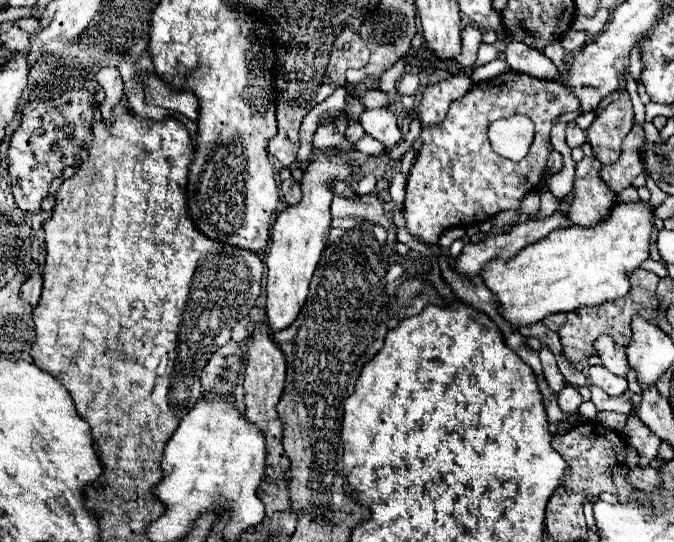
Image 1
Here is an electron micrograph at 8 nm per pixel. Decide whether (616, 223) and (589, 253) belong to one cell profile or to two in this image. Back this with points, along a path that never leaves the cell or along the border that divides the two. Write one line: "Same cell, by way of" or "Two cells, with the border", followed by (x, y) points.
Same cell, by way of (602, 241)

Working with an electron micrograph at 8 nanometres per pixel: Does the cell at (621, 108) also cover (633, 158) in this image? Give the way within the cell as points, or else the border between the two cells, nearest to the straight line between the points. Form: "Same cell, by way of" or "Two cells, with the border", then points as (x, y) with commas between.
Two cells, with the border (602, 165), (613, 164), (613, 162), (619, 159), (621, 144), (634, 124)

